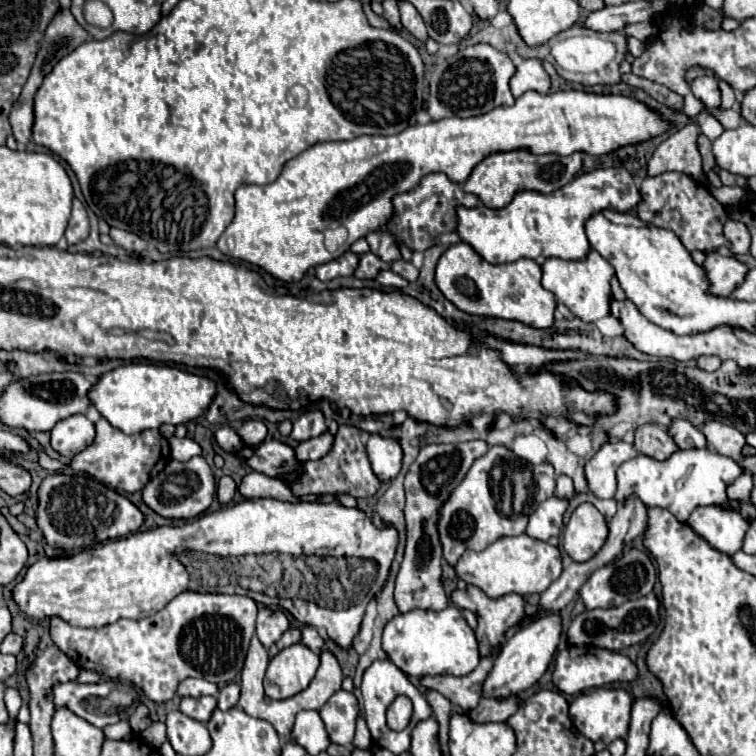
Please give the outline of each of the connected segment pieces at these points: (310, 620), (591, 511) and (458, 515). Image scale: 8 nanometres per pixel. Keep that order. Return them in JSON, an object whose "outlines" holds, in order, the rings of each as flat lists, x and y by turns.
{"outlines":[[[298,598,298,600,288,600,288,604,280,608,292,612,292,616,303,624,314,626,318,630,326,630,326,634,342,648,350,648,352,638,358,634,369,601,362,600,354,606,348,606,346,610,330,610,316,604,308,606,310,602]],[[584,502,570,514,562,546,574,562,586,562,604,546,606,538,606,518,590,502]],[[492,446,482,458,472,464,466,478,442,504,438,534,446,562,450,566,456,566,464,550,480,552,498,538,524,534,536,502,540,504,554,494,554,482,556,474,552,464,530,464,518,458,506,446]]]}

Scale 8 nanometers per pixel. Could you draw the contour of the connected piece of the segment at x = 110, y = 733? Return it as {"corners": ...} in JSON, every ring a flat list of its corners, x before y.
{"corners":[[122,720,122,722,116,722,116,724,112,724,112,726,106,726,106,728,104,728,104,736,110,738,110,740,122,740,122,738,134,738,136,734,134,734,132,728,128,726,128,722]]}

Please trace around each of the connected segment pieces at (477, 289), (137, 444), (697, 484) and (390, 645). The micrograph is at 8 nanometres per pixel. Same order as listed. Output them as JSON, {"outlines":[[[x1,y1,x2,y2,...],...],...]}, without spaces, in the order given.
{"outlines":[[[466,242,452,244,440,256,436,266,436,284,458,310,484,318,516,320,534,328,550,328,554,322,556,298,552,292,542,288,540,278,542,270,534,260,522,258,512,264,494,266,476,254,476,250]],[[100,416,96,422,94,442,72,458,70,468,74,472,90,474,96,480,116,490,138,492,146,486,150,478,154,478,154,474,164,470,168,460,170,460,170,446,168,446,168,440,158,430,142,430,142,434,128,436,128,434,122,434,122,430,114,428,108,420]],[[690,448,676,450,668,460,660,462,646,454,638,454,636,458,624,462,618,468,618,492,616,500,622,502,626,494,638,494,648,508,660,506,670,510,680,522,686,522,690,512,698,506,708,504,724,504,728,500,726,488,744,472,744,468,710,448]],[[448,606,440,612,434,610,410,610,406,614,394,616,382,636,382,648,388,658,408,676,436,676,436,674,452,674,466,676,470,674,478,662,478,642,474,630,464,620,462,612,456,606]]]}

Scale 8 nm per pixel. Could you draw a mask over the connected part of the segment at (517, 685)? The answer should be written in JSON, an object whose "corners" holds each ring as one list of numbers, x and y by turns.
{"corners":[[546,614,536,618,532,624,520,628,500,650,500,656,494,662,486,682,484,682,484,696,486,698,504,698,510,694,520,694,522,690,530,688,540,680,540,676,548,670,552,656,558,648,562,634,562,616,560,614]]}

